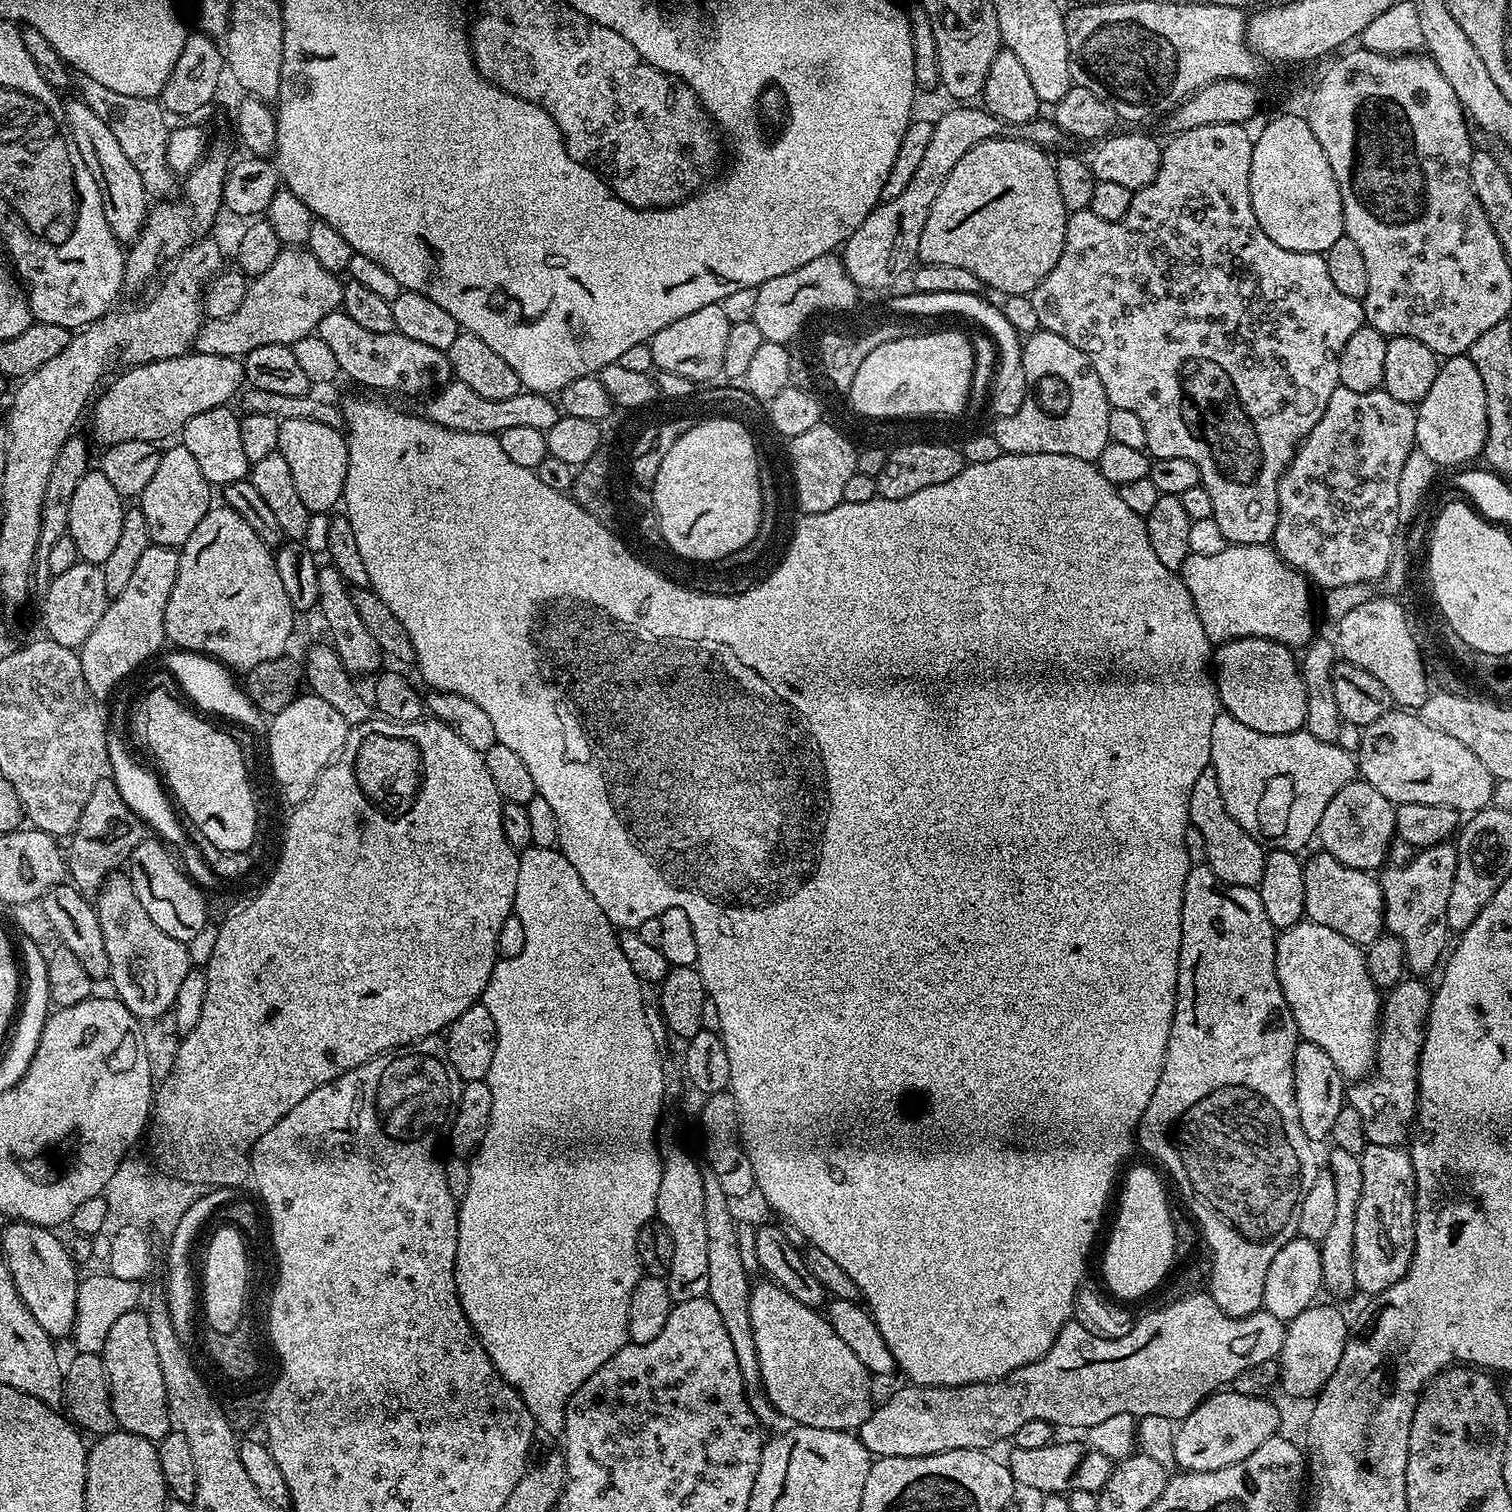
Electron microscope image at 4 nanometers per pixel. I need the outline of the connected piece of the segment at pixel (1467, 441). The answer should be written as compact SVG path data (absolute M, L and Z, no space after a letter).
M1466 354L1447 357L1436 369L1430 394L1426 394L1416 408L1416 448L1437 466L1464 466L1468 464L1467 460L1483 453L1487 433L1486 386L1482 386L1478 366L1474 366Z

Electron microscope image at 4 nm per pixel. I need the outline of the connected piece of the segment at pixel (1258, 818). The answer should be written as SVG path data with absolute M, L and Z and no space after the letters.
M1219 711L1214 718L1214 727L1210 730L1212 762L1210 767L1216 772L1216 781L1222 790L1220 799L1224 809L1246 830L1246 834L1275 850L1281 848L1287 852L1299 853L1317 835L1320 819L1330 798L1342 790L1342 786L1352 783L1358 776L1358 760L1355 755L1342 750L1337 743L1327 744L1311 736L1307 730L1290 734L1262 734L1242 726L1238 718L1229 712Z

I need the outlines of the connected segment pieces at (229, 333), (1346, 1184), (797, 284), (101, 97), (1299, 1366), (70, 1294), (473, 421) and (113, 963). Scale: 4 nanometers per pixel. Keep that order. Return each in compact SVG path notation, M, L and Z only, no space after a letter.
M300 246L285 247L278 258L274 258L274 266L249 283L246 298L234 314L217 320L205 319L196 335L195 351L243 358L250 350L258 350L258 346L291 346L313 335L322 318L343 305L344 284L340 279L337 273L324 269L312 251Z
M1338 1147L1331 1149L1328 1156L1327 1167L1330 1169L1338 1190L1338 1207L1330 1231L1326 1238L1319 1241L1320 1257L1322 1258L1322 1274L1324 1275L1323 1287L1329 1288L1336 1296L1348 1296L1357 1291L1352 1265L1352 1251L1354 1250L1354 1222L1356 1221L1356 1207L1362 1198L1362 1166L1360 1157L1346 1154L1346 1150Z
M829 254L814 258L814 262L806 262L806 266L798 266L798 270L790 270L790 274L770 278L756 289L758 303L752 321L758 330L762 330L765 340L787 344L794 338L797 325L812 309L852 304L853 288L848 279L845 279L846 274L843 259L839 255Z
M81 72L75 73L74 88L80 91L77 92L79 99L83 100L86 106L90 106L90 110L94 110L94 114L98 114L98 118L102 118L106 126L110 126L114 139L121 144L126 158L130 158L130 162L142 178L142 186L148 191L149 197L171 197L172 179L175 179L176 174L166 158L170 124L166 122L168 118L163 105L154 98L130 98L130 94L117 94L115 90L102 86L102 82L94 82L94 78L86 78L86 74Z
M1313 1303L1312 1307L1302 1310L1302 1314L1287 1321L1284 1330L1284 1341L1278 1357L1278 1384L1292 1396L1319 1397L1338 1362L1342 1362L1342 1354L1346 1350L1350 1323L1338 1309L1320 1303Z
M24 1220L8 1222L5 1225L2 1252L7 1257L9 1272L22 1302L48 1336L71 1337L76 1327L78 1268L73 1263L65 1241L60 1241L53 1229L28 1224Z
M450 382L431 397L433 400L428 404L426 416L438 426L459 432L498 434L510 426L534 426L534 430L547 433L548 428L560 420L562 413L555 399L547 400L544 396L547 395L536 390L521 390L514 398L491 400L482 398L482 394L474 394L474 390L465 384Z
M117 870L108 875L94 897L94 907L110 958L110 984L116 987L115 995L141 1021L158 1020L171 1009L182 978L190 971L187 943L170 938L166 930L154 926L154 918L146 914L138 894L134 894L127 871Z

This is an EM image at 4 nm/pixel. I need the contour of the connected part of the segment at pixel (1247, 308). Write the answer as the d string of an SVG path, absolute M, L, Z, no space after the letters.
M1203 124L1194 130L1186 130L1185 132L1177 132L1171 137L1172 141L1167 145L1163 145L1160 153L1160 169L1154 178L1154 182L1150 182L1145 188L1137 188L1133 191L1132 201L1130 202L1130 210L1126 210L1126 214L1118 222L1111 224L1105 220L1098 219L1094 213L1073 212L1069 215L1068 225L1066 226L1066 238L1062 246L1062 254L1058 258L1058 262L1054 262L1054 266L1050 270L1050 274L1046 274L1046 278L1042 278L1040 285L1030 293L1034 302L1034 311L1038 313L1038 322L1041 329L1046 332L1053 332L1059 336L1064 336L1066 342L1070 342L1074 346L1078 346L1078 350L1082 350L1082 354L1086 354L1086 358L1090 362L1090 366L1098 374L1098 378L1102 382L1102 390L1106 390L1106 398L1109 405L1122 410L1130 410L1137 416L1142 418L1142 426L1146 426L1146 442L1147 453L1152 458L1190 458L1190 462L1194 462L1194 466L1198 466L1198 474L1200 475L1200 483L1204 485L1204 489L1210 494L1210 502L1214 502L1214 510L1212 511L1212 520L1216 528L1225 536L1229 545L1234 544L1268 544L1276 535L1276 523L1278 522L1278 490L1280 489L1280 477L1283 476L1285 468L1292 460L1292 453L1296 451L1300 441L1305 440L1310 434L1310 430L1314 430L1314 426L1322 418L1322 414L1326 410L1326 402L1330 402L1330 394L1334 394L1334 390L1340 387L1340 375L1338 374L1338 362L1342 354L1342 346L1346 346L1346 342L1350 342L1350 337L1354 334L1354 330L1365 327L1366 321L1364 318L1363 303L1354 298L1346 298L1346 294L1342 294L1334 286L1333 280L1330 278L1330 270L1326 270L1326 262L1323 255L1318 252L1295 252L1294 250L1286 250L1282 246L1278 246L1278 242L1274 242L1262 230L1262 226L1258 222L1258 218L1254 214L1254 206L1252 205L1252 191L1250 190L1250 170L1252 169L1252 145L1253 137L1248 137L1247 127L1244 124Z

